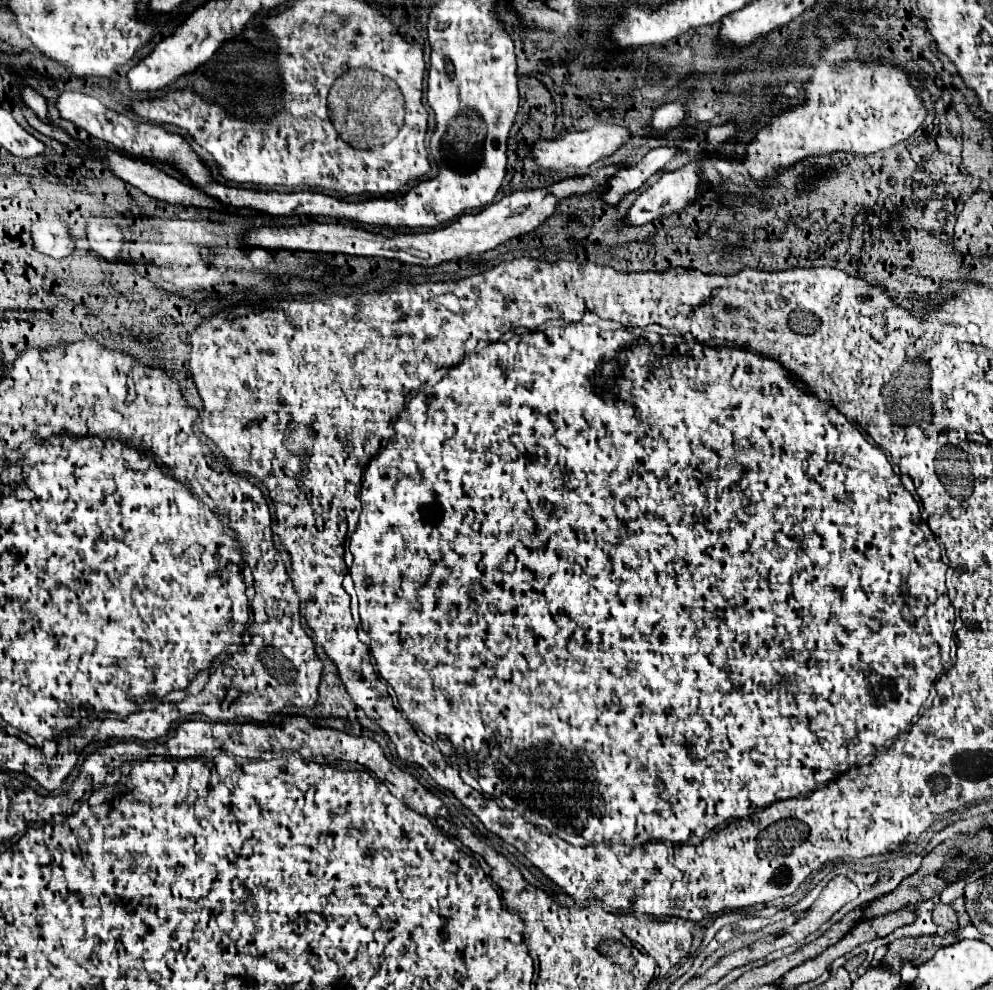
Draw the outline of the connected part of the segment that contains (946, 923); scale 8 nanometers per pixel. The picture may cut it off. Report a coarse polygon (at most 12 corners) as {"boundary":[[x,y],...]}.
{"boundary":[[936,904],[932,920],[942,930],[958,930],[958,916],[948,904]]}

